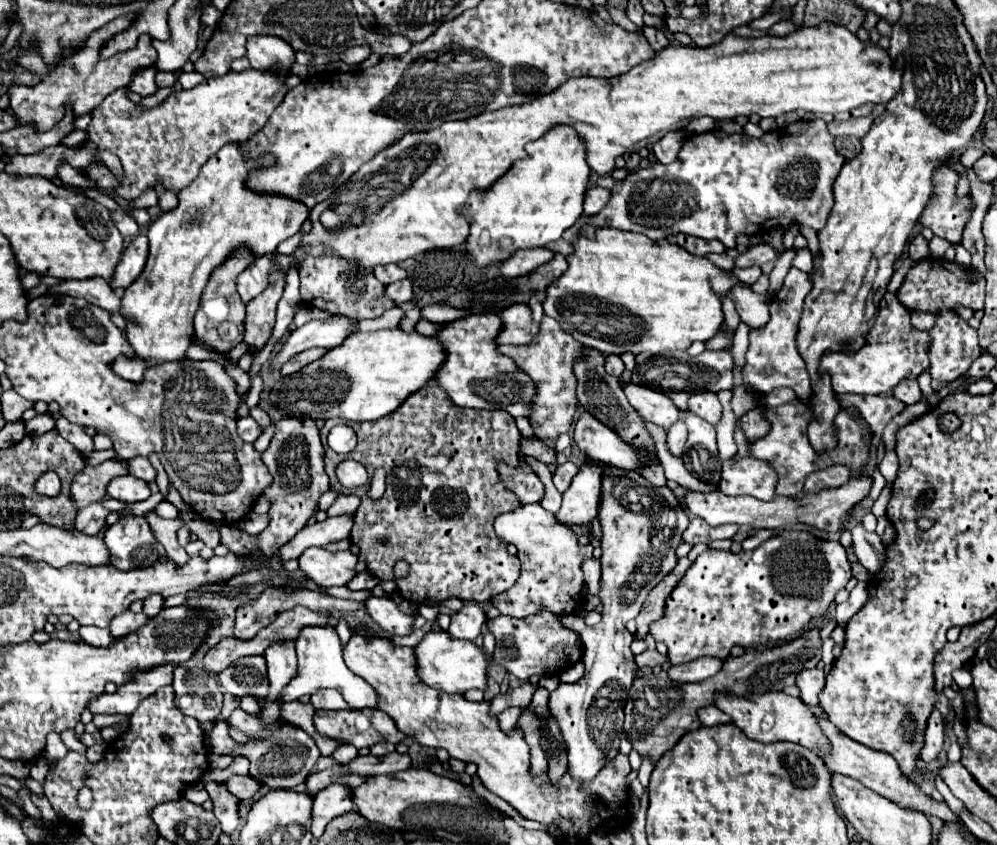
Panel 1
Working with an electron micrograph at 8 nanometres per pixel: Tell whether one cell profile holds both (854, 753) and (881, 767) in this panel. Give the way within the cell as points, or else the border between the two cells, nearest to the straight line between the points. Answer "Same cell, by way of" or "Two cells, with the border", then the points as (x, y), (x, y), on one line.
Same cell, by way of (866, 763)

